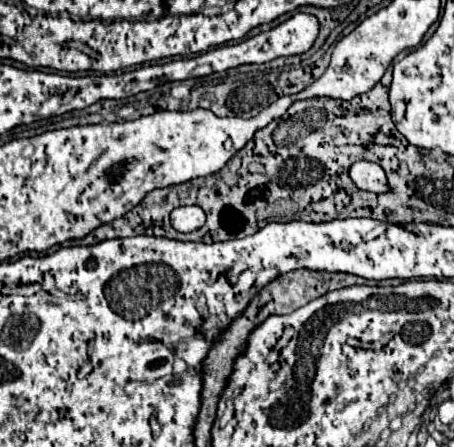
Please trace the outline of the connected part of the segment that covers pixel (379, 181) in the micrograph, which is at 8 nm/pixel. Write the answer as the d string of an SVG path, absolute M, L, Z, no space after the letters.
M355 161L349 169L349 177L363 191L371 191L371 193L391 191L383 167L371 161Z

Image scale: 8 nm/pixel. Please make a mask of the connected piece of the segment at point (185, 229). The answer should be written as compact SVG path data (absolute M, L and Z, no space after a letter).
M191 205L191 207L177 207L171 213L171 225L181 231L181 233L191 233L205 223L205 213L201 207Z

